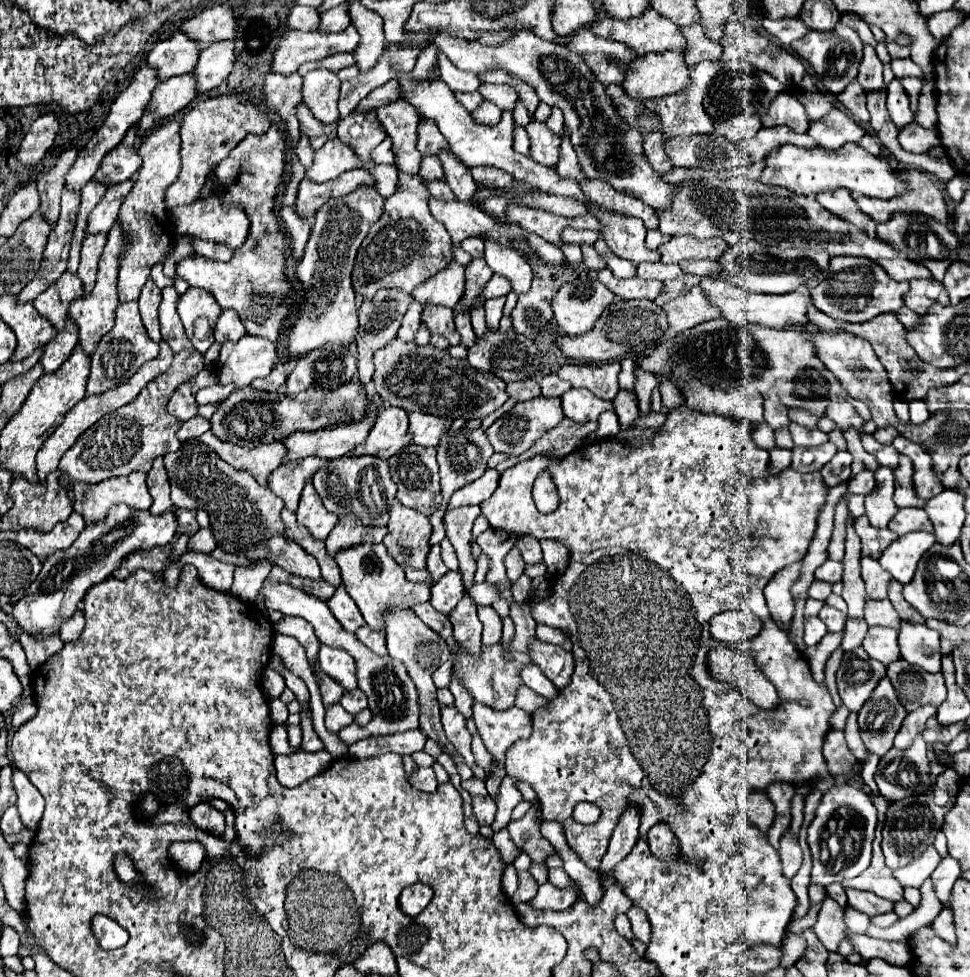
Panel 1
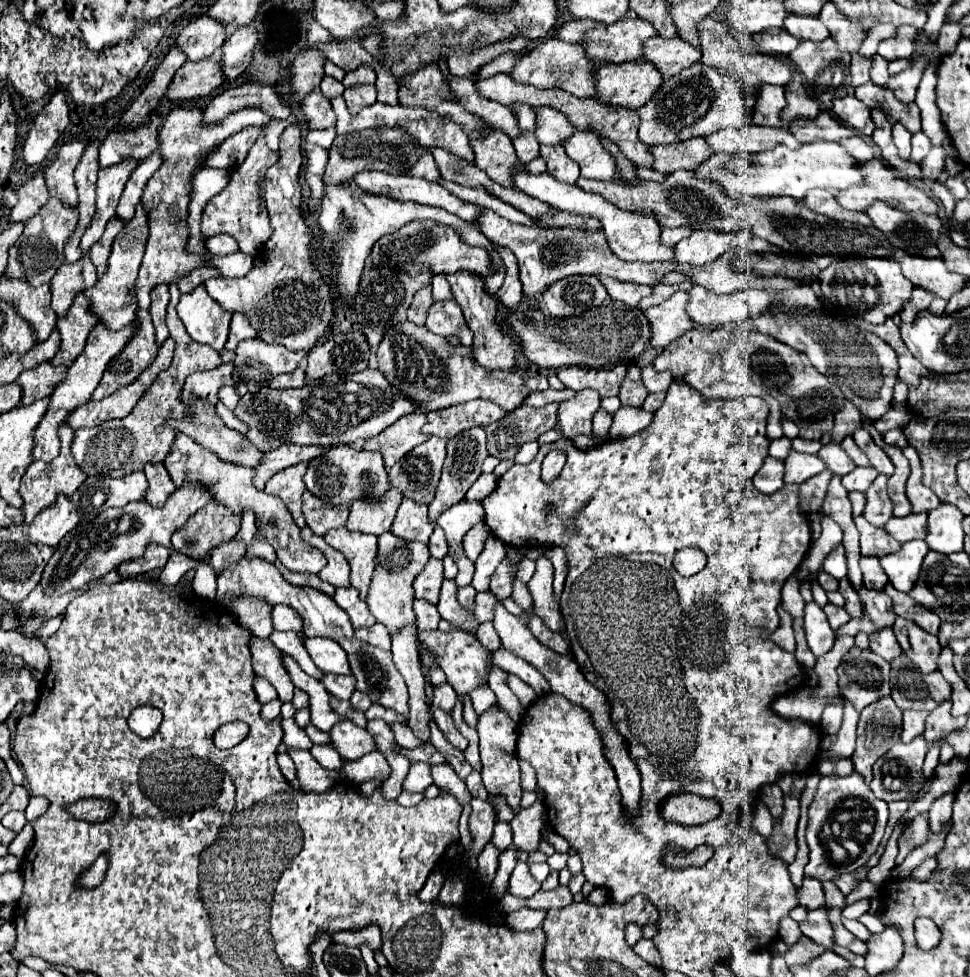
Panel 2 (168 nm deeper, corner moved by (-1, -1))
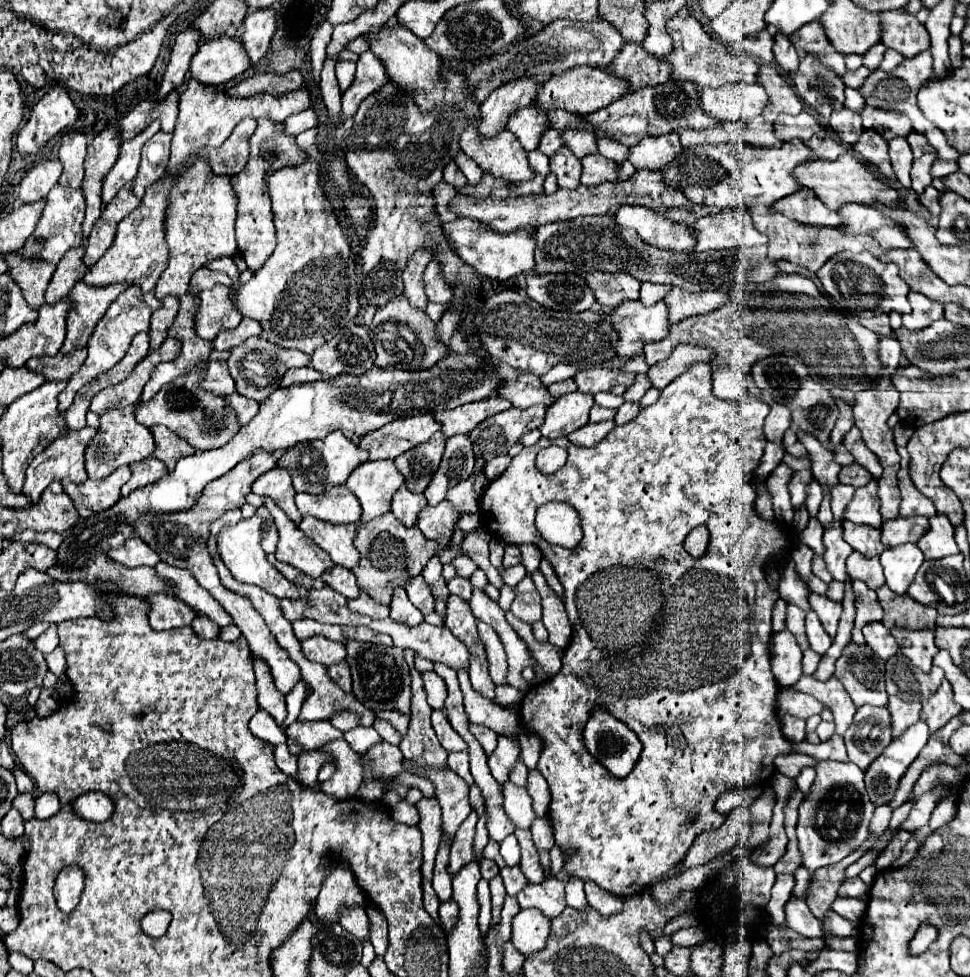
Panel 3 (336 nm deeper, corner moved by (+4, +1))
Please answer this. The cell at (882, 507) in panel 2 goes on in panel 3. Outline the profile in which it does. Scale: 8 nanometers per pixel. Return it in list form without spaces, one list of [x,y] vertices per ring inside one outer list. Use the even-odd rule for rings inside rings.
[[[872,480],[870,484],[856,490],[850,508],[846,508],[846,520],[858,520],[858,524],[870,524],[874,528],[882,526],[880,516],[880,498],[878,498],[878,482]],[[866,520],[880,520],[880,522],[866,522]]]

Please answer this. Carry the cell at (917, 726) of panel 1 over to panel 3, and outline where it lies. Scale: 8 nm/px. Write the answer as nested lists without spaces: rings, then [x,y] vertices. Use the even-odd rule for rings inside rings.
[[[890,698],[888,708],[892,712],[892,734],[894,736],[900,736],[912,724],[916,724],[920,720],[920,712],[922,712],[920,702],[904,702],[898,698]]]

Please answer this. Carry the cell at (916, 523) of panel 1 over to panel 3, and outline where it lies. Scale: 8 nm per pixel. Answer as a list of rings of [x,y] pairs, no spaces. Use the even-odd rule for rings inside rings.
[[[908,516],[894,518],[882,524],[882,544],[884,546],[900,546],[906,542],[918,542],[918,538],[928,530],[926,516]]]

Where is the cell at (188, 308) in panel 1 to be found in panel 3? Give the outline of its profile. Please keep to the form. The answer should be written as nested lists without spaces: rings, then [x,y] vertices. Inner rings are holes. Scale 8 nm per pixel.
[[[216,284],[210,290],[198,294],[198,308],[194,316],[196,336],[202,340],[214,340],[220,330],[236,328],[242,320],[242,314],[232,304],[232,288]]]

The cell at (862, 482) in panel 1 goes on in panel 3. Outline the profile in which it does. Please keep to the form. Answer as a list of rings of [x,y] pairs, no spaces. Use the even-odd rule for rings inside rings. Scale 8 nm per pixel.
[[[850,464],[850,466],[844,466],[844,468],[840,470],[838,480],[840,480],[840,484],[850,484],[850,486],[854,486],[854,488],[860,488],[860,486],[866,486],[866,484],[872,480],[872,476],[866,474],[866,470],[864,470],[862,466]]]

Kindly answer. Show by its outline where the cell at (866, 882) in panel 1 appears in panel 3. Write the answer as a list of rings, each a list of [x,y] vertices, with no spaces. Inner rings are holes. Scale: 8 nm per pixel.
[[[844,862],[838,866],[828,866],[822,870],[816,870],[812,874],[812,884],[810,884],[810,894],[806,898],[806,904],[810,906],[812,914],[820,920],[826,920],[832,902],[836,900],[836,892],[840,884],[844,882]]]

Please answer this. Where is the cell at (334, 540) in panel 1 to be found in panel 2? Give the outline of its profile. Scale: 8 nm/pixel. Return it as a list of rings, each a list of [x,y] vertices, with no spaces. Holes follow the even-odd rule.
[[[389,486],[383,500],[355,500],[355,504],[351,504],[351,516],[345,526],[349,530],[379,536],[391,528],[401,500],[403,494],[393,486]]]

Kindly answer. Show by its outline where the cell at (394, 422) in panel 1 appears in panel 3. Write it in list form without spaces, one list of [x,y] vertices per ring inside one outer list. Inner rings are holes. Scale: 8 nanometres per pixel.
[[[432,414],[396,418],[394,422],[366,434],[366,438],[360,440],[360,448],[370,454],[370,460],[394,460],[406,450],[430,440],[438,430],[440,426]]]

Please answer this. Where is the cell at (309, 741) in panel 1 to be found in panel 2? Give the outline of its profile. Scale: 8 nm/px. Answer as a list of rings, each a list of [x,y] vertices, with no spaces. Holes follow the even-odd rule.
[[[313,746],[311,756],[327,770],[337,770],[339,772],[343,768],[343,760],[341,760],[339,752],[335,752],[333,746]]]

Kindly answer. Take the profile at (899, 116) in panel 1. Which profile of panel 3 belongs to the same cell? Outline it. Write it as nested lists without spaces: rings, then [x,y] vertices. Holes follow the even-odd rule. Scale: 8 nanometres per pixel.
[[[892,138],[888,142],[888,146],[890,146],[890,162],[892,162],[892,168],[894,168],[898,182],[904,188],[910,188],[910,168],[912,168],[914,156],[910,152],[906,138]]]

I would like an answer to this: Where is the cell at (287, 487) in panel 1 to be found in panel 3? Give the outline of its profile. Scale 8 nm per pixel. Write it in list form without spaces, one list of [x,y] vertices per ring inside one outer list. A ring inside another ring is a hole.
[[[274,468],[262,474],[258,482],[254,482],[252,492],[258,496],[270,496],[296,526],[302,522],[302,514],[298,514],[298,508],[294,504],[296,490],[292,486],[292,476],[286,468]]]

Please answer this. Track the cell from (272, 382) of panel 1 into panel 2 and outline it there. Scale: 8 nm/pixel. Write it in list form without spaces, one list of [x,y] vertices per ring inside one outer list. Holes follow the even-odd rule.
[[[305,360],[299,364],[299,368],[293,374],[279,374],[271,380],[269,388],[299,388],[305,386]]]

